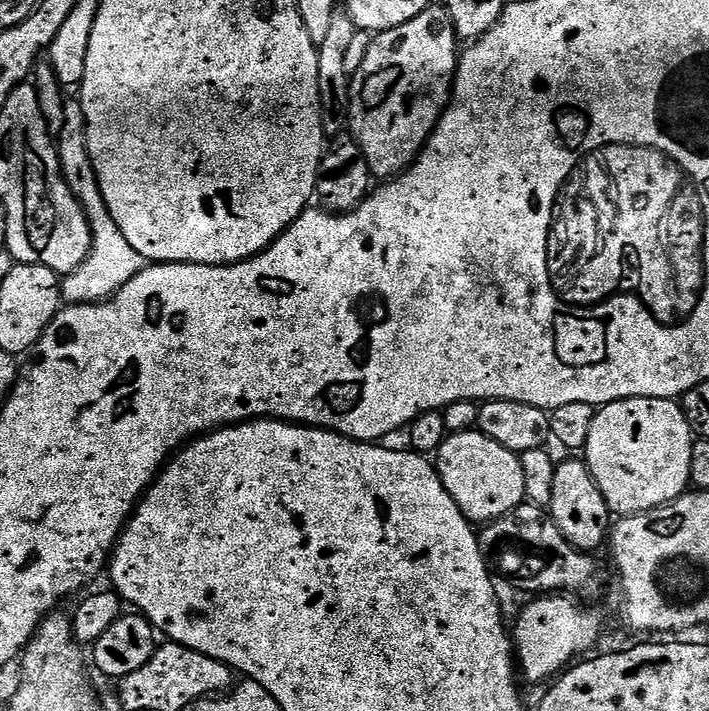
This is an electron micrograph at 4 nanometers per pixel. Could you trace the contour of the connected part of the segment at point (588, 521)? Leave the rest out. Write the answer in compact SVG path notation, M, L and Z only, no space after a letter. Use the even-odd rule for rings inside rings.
M583 459L560 460L554 474L554 494L550 505L550 513L558 530L569 540L573 547L581 552L592 554L600 543L610 536L610 509L602 490L594 482L587 463Z

